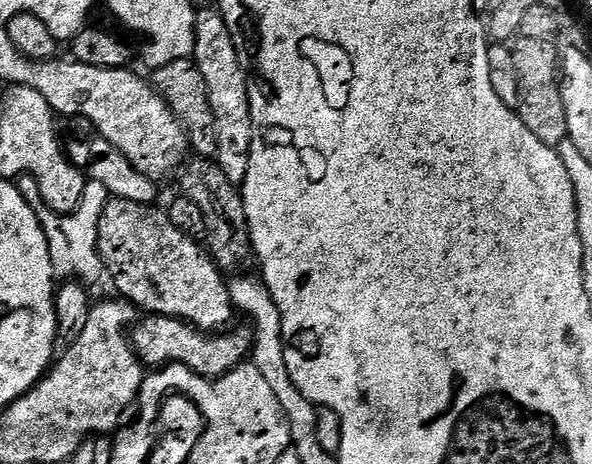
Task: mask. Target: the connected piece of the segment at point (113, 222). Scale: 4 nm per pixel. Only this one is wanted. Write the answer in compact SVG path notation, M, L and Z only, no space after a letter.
M113 197L106 203L99 219L97 249L101 252L104 268L113 276L114 287L121 292L118 294L124 300L138 310L146 309L144 312L149 315L178 317L180 321L188 321L202 331L221 331L235 317L229 287L226 278L221 278L223 273L217 262L200 244L197 246L193 241L196 240L190 234L170 223L168 212L161 210L160 213L153 205L131 203L122 197Z

